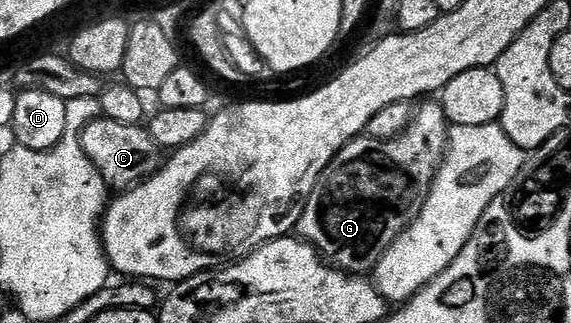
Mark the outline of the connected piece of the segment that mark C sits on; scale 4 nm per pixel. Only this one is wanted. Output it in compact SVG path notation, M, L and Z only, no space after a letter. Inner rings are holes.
M100 116L80 132L79 139L85 156L97 168L97 172L112 191L126 192L157 169L157 144L142 125L117 124Z

